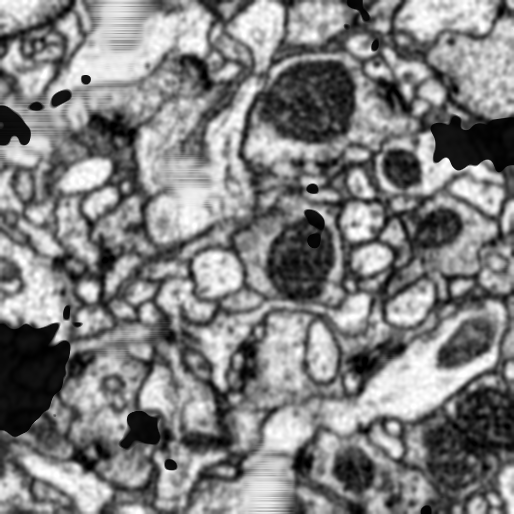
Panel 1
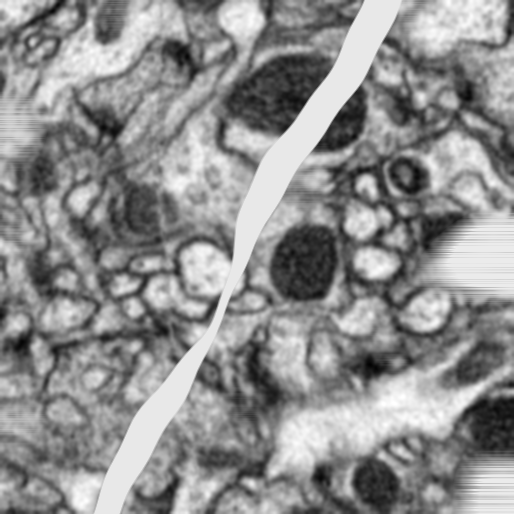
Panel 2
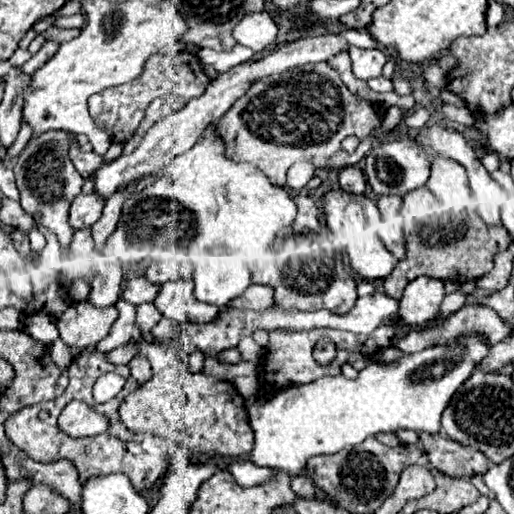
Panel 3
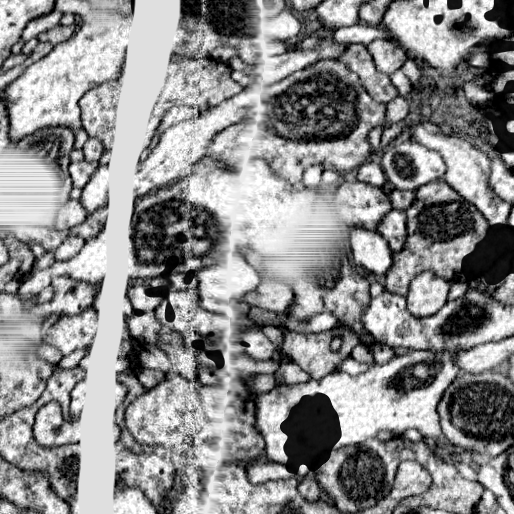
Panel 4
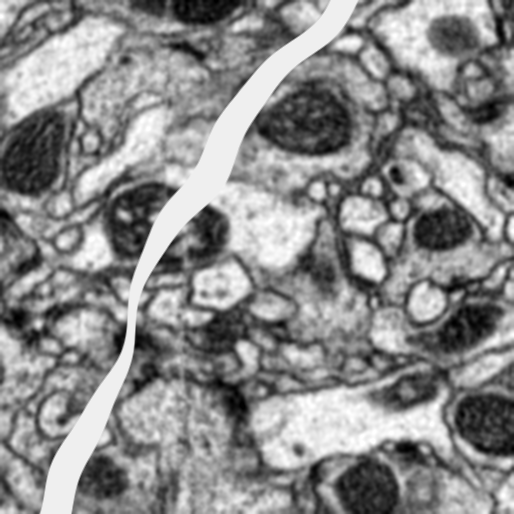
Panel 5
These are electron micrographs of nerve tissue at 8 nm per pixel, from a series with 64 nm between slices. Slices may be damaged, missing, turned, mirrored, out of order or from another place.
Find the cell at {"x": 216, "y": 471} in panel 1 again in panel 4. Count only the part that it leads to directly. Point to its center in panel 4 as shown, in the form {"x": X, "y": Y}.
{"x": 259, "y": 473}

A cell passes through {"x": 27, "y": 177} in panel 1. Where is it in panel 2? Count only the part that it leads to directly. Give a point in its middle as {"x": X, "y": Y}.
{"x": 2, "y": 169}

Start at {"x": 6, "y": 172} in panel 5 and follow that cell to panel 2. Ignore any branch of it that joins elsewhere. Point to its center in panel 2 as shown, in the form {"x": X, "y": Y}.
{"x": 40, "y": 169}

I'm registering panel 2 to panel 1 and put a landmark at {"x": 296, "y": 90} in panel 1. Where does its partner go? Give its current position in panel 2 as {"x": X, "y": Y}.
{"x": 281, "y": 81}

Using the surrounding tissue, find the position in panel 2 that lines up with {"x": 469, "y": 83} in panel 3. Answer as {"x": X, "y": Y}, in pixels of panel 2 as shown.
{"x": 490, "y": 91}

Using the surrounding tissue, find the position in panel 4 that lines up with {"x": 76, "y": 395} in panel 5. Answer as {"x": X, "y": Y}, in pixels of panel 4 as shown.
{"x": 70, "y": 403}

